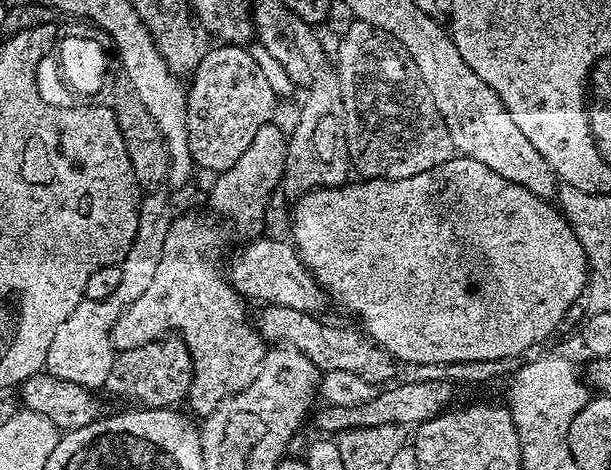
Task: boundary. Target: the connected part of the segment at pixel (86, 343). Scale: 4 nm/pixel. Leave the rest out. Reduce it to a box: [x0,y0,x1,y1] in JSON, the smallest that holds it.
[44,195,175,390]

